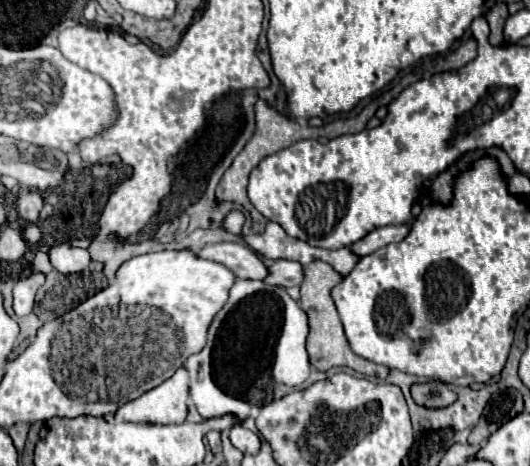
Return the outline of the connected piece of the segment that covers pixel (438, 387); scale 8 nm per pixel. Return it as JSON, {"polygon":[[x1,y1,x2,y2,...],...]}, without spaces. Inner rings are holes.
{"polygon":[[428,381,426,385,414,385,412,395,416,403,426,405,426,407,448,407,456,401,456,393,450,391,440,381]]}

